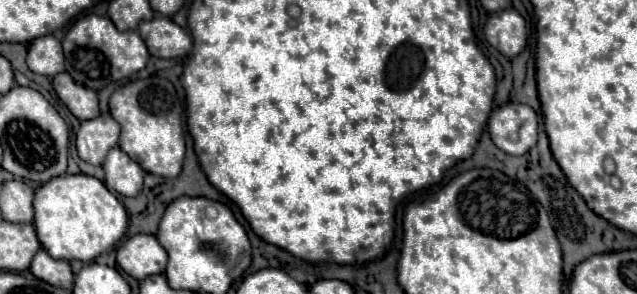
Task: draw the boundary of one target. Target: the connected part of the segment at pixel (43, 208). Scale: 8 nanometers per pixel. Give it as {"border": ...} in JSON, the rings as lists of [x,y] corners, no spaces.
{"border":[[[64,174],[36,190],[34,226],[40,244],[52,258],[92,260],[120,242],[128,226],[128,212],[98,178],[88,174]]]}

